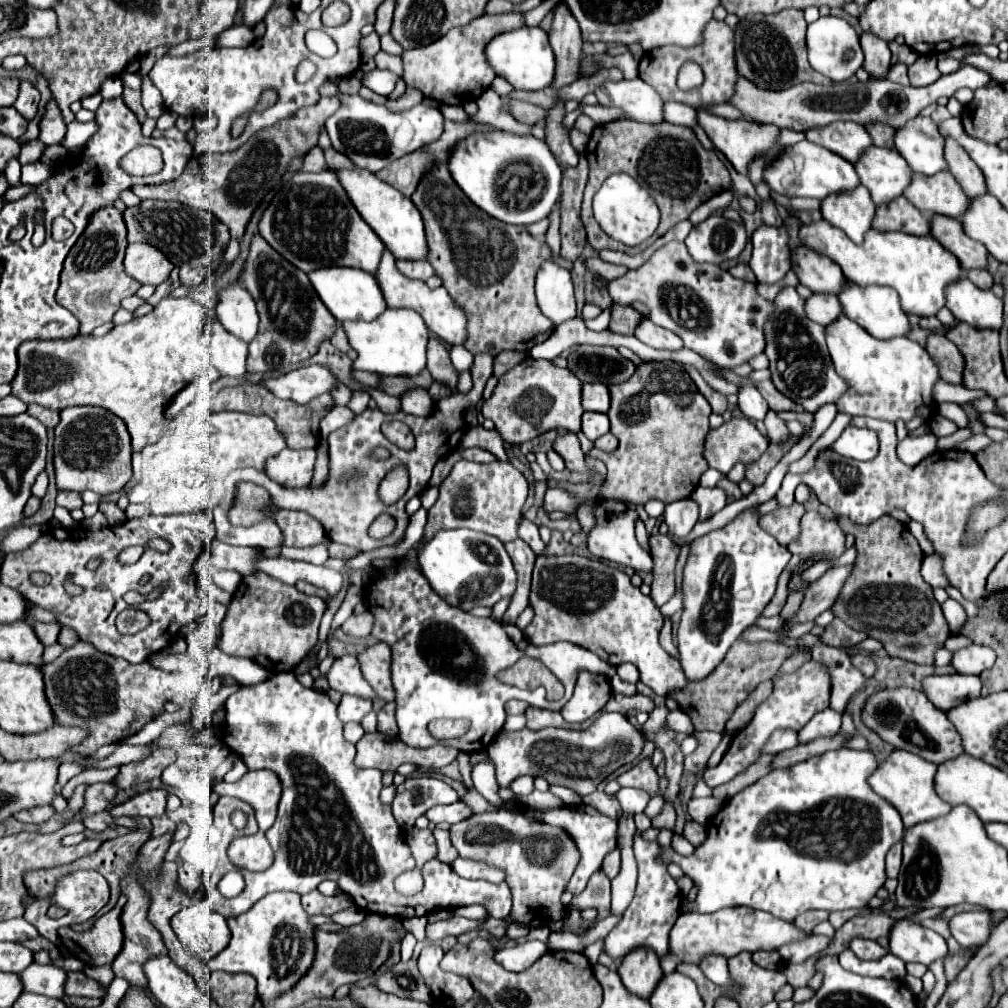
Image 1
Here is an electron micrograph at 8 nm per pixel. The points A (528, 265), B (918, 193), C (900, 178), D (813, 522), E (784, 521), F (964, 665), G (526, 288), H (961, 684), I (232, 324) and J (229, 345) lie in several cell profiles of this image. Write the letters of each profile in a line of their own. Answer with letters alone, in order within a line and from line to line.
A G
B
C
D
E
F
H
I
J

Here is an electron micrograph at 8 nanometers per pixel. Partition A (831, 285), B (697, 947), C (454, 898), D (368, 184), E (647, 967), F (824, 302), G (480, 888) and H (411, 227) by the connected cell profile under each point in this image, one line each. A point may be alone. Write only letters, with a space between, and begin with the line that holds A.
A
B
C G
D H
E
F

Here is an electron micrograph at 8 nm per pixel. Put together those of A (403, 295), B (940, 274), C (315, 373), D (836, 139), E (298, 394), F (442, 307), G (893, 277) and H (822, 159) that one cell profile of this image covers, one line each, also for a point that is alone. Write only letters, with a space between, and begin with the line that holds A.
A F
B G
C E
D
H

